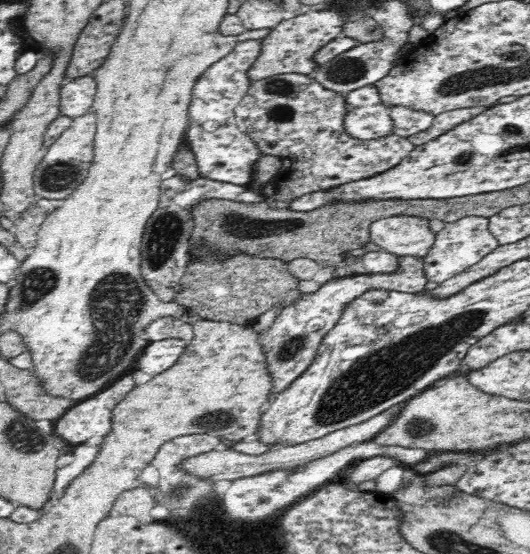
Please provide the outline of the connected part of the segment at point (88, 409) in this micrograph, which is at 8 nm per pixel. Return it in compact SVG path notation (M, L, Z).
M125 373L115 380L109 389L101 390L90 398L79 401L71 406L64 415L53 423L53 432L66 443L83 444L91 437L105 437L112 428L113 408L135 387L131 373Z

